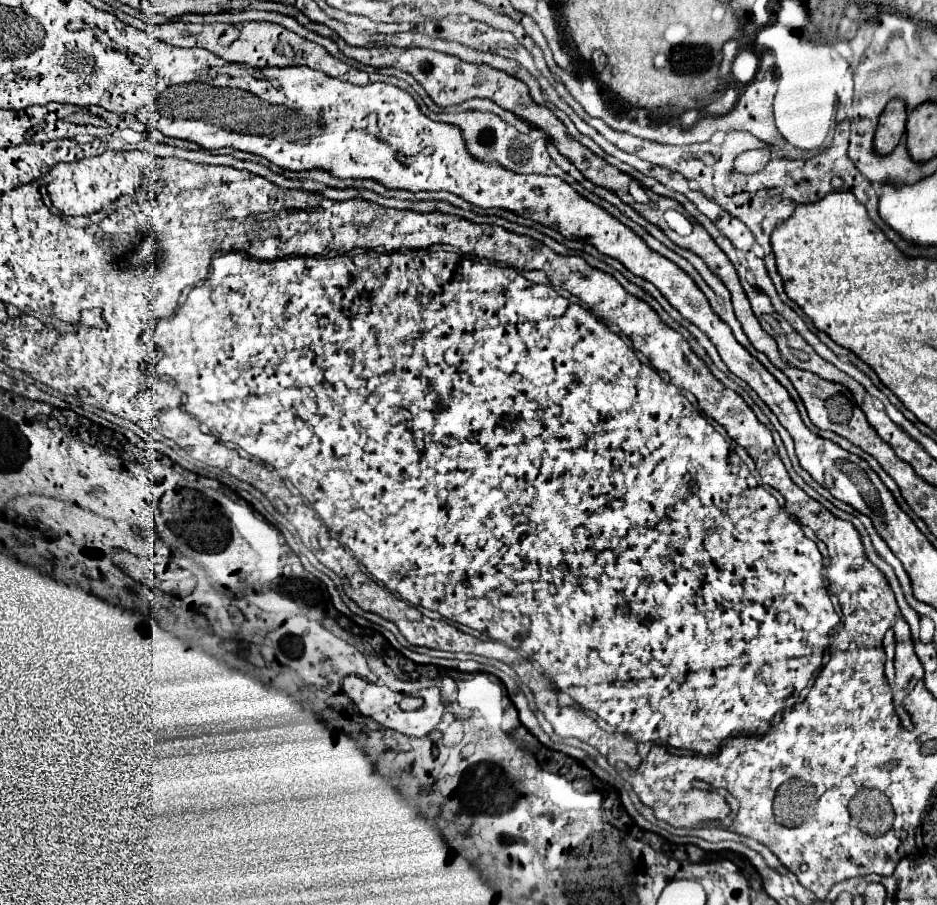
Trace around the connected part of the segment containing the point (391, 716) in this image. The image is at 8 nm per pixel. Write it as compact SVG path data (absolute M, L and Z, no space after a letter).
M348 675L342 683L342 691L354 701L354 705L360 709L362 715L366 717L372 717L374 721L378 721L380 725L388 727L388 729L394 729L398 733L404 733L404 735L410 735L410 737L424 737L428 735L430 731L436 729L436 725L440 723L442 715L444 715L444 701L442 701L442 693L438 687L428 687L428 689L422 689L422 699L424 699L424 705L416 711L402 711L400 709L400 701L404 699L404 693L396 693L384 685L374 685L374 683L368 683L366 679L360 679L356 675Z

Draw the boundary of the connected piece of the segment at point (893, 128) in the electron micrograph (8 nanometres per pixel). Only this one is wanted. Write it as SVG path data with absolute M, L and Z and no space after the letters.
M892 99L886 109L880 115L880 123L876 129L876 137L874 137L874 145L876 151L886 155L890 153L898 141L904 135L904 127L906 127L906 119L908 119L908 109L904 107L904 101L900 99Z

